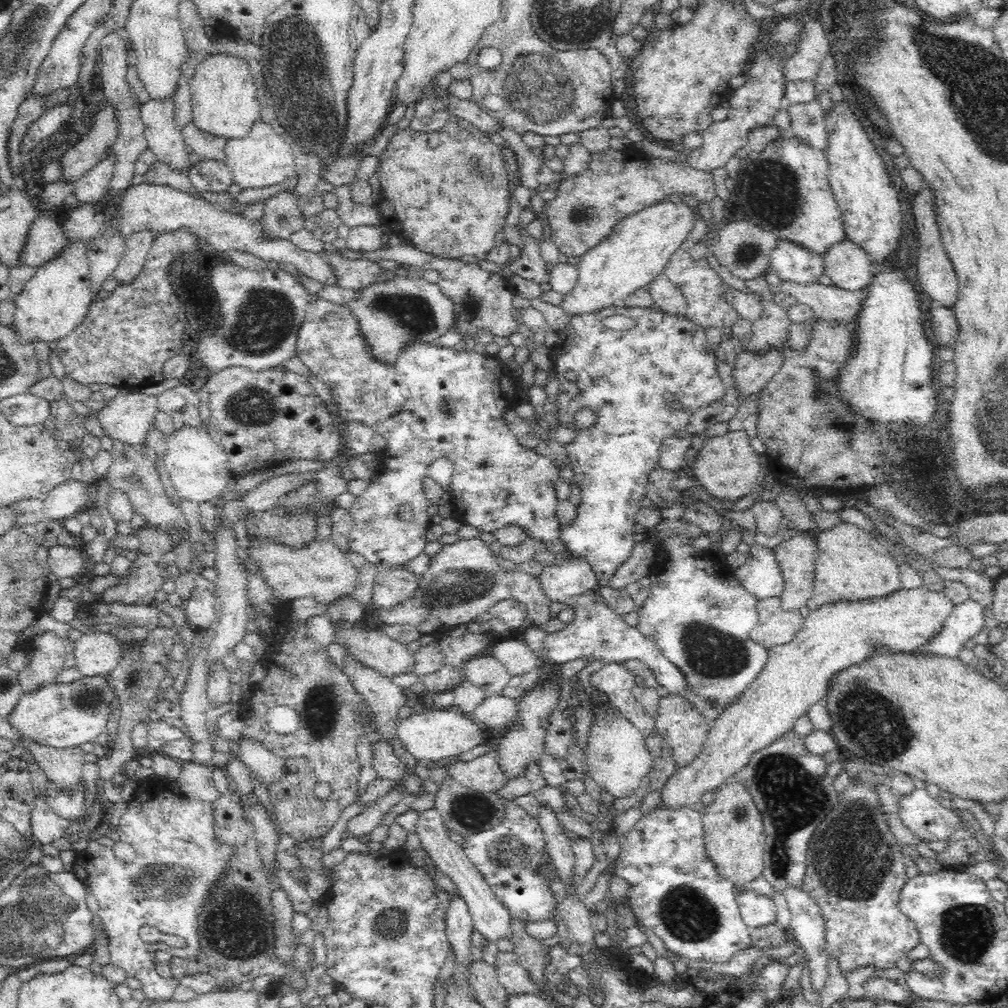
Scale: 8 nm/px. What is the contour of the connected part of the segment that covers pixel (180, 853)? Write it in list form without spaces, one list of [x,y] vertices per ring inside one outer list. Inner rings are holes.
[[[153,773],[142,774],[138,782],[137,791],[127,804],[127,809],[119,819],[117,831],[119,840],[131,844],[136,854],[131,862],[116,856],[112,850],[115,841],[106,835],[89,841],[88,847],[76,853],[71,870],[78,880],[81,880],[93,893],[99,902],[97,922],[102,931],[108,936],[109,962],[121,968],[127,976],[138,978],[145,998],[156,1000],[156,978],[158,973],[154,966],[154,952],[165,950],[172,956],[190,958],[198,954],[198,926],[196,916],[198,908],[204,904],[208,888],[212,886],[227,871],[227,862],[235,855],[237,848],[224,844],[215,838],[213,829],[213,807],[210,802],[202,802],[186,798],[184,794],[174,793],[170,781]],[[143,926],[153,926],[162,934],[175,934],[184,938],[186,945],[172,947],[164,942],[146,943],[138,934]]]

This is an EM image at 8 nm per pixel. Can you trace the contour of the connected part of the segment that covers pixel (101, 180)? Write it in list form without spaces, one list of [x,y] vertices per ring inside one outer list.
[[[112,153],[107,155],[92,170],[88,170],[85,176],[73,183],[73,193],[81,204],[96,204],[107,194],[108,186],[113,178],[117,156]]]

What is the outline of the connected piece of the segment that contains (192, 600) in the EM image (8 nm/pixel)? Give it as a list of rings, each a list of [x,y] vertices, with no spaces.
[[[198,574],[194,585],[194,590],[185,601],[184,614],[191,629],[203,632],[212,626],[216,617],[215,584]]]

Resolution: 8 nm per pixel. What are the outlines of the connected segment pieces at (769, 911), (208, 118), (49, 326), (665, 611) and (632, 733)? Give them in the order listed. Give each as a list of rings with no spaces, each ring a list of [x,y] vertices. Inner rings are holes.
[[[753,889],[736,890],[736,903],[741,912],[742,920],[748,927],[764,926],[776,923],[776,902],[766,895],[759,895]]]
[[[228,53],[208,54],[196,64],[189,81],[192,102],[192,121],[202,132],[218,138],[246,138],[256,121],[260,120],[260,105],[256,95],[256,84],[248,63],[242,56]]]
[[[72,240],[58,256],[36,267],[35,274],[28,280],[22,292],[14,296],[13,300],[16,303],[16,310],[12,325],[16,327],[16,335],[18,335],[20,343],[32,343],[37,339],[48,344],[52,340],[60,341],[68,336],[83,321],[90,304],[94,302],[94,296],[91,293],[91,271],[86,256],[86,243]]]
[[[650,528],[650,530],[646,532],[645,536],[655,539],[658,543],[657,549],[664,548],[664,552],[666,552],[664,560],[666,560],[666,562],[664,562],[664,572],[657,575],[651,575],[650,593],[644,601],[644,604],[637,612],[639,615],[637,628],[643,636],[646,636],[648,640],[653,641],[661,649],[662,655],[666,659],[678,665],[678,668],[680,668],[681,672],[686,676],[689,691],[698,696],[703,696],[704,698],[709,699],[712,702],[712,705],[714,704],[714,706],[717,707],[718,712],[721,713],[726,707],[729,707],[732,702],[734,702],[738,696],[742,694],[742,692],[746,692],[746,688],[749,688],[750,684],[756,680],[758,674],[762,672],[764,666],[766,666],[767,660],[769,659],[769,650],[762,647],[762,644],[750,640],[750,632],[759,622],[757,612],[757,604],[759,600],[737,582],[737,579],[734,577],[734,571],[726,563],[725,556],[723,556],[720,552],[713,553],[710,549],[696,550],[691,545],[693,537],[690,538],[686,535],[671,534],[666,538],[661,539],[656,537],[655,528]]]
[[[613,708],[612,712],[608,712],[608,709],[599,709],[597,715],[594,716],[594,721],[590,727],[589,741],[587,742],[587,765],[588,772],[592,779],[601,790],[606,790],[608,794],[612,794],[614,798],[626,798],[626,796],[632,796],[636,790],[640,788],[642,780],[649,773],[652,767],[653,756],[650,755],[644,744],[644,737],[640,730],[636,729],[632,722],[628,719],[621,717],[620,712]]]

